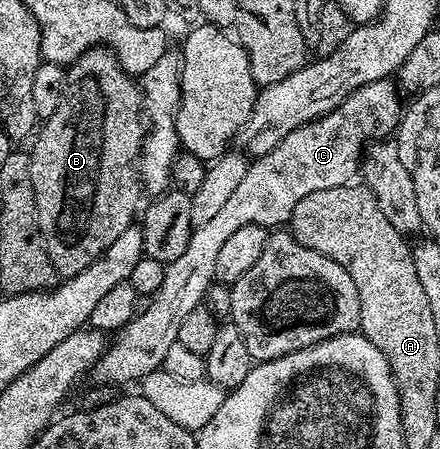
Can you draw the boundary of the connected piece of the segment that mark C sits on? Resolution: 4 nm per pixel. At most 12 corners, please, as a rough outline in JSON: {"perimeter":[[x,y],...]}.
{"perimeter":[[374,81],[254,158],[166,262],[149,311],[114,334],[103,385],[162,369],[241,227],[286,226],[313,191],[352,184],[405,101]]}

